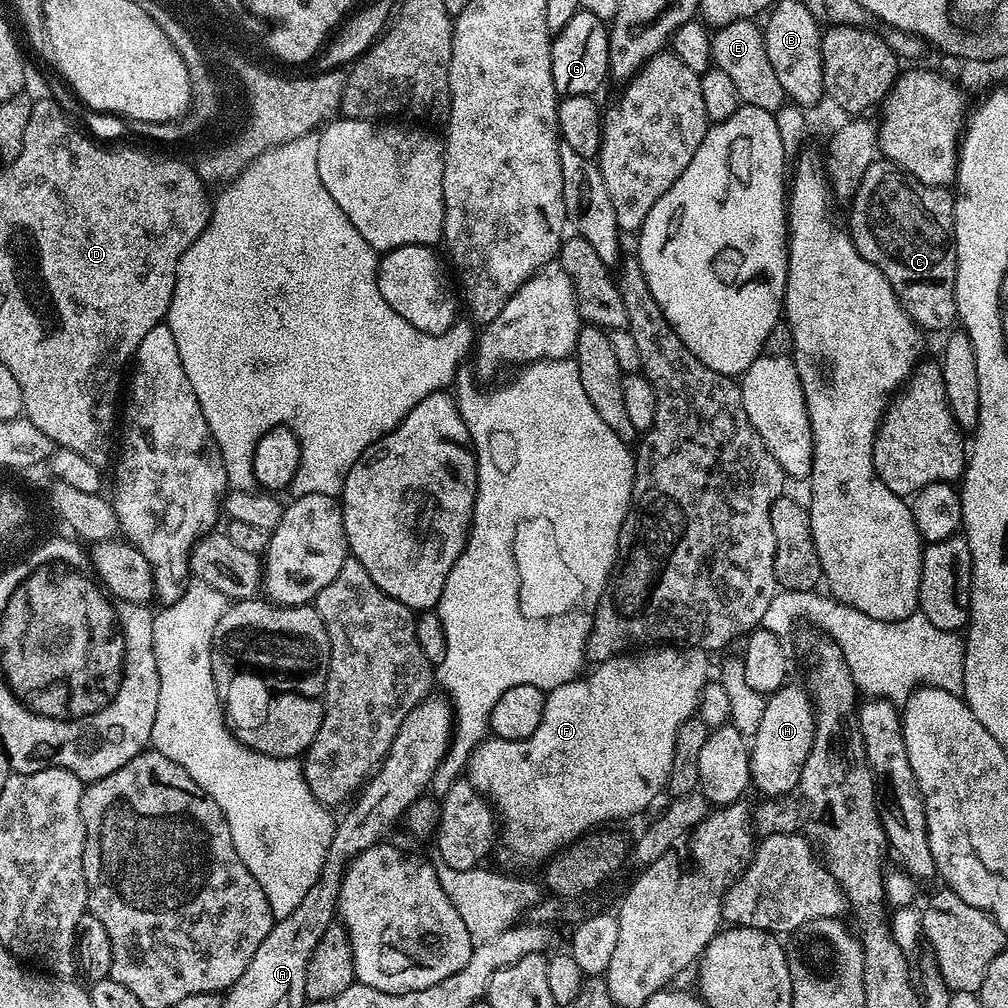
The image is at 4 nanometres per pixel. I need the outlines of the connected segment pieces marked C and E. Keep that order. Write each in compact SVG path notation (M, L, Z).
M883 158L868 167L850 200L852 217L846 224L858 254L879 266L906 314L928 334L951 329L958 320L953 203L947 187L918 182Z
M735 20L719 25L712 32L712 63L733 80L741 105L758 106L758 110L773 114L785 105L782 82L778 82L778 74L774 74L774 66L770 66L770 54L766 54L764 33L759 23Z

